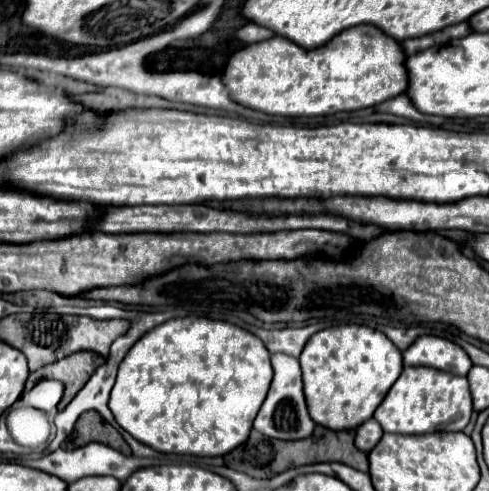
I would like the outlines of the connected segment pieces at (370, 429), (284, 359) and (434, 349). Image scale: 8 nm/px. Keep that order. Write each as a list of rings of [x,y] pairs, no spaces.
[[[375,419],[365,421],[363,425],[357,427],[357,437],[355,437],[355,447],[369,453],[383,437],[383,429]]]
[[[271,355],[271,365],[273,365],[273,383],[269,389],[269,395],[255,419],[255,429],[263,433],[265,437],[275,437],[283,441],[295,441],[295,439],[307,439],[315,423],[311,421],[303,397],[303,383],[301,383],[301,367],[297,359],[291,359],[289,355]]]
[[[423,335],[409,349],[405,349],[403,363],[435,367],[453,375],[467,375],[473,365],[459,345],[433,335]]]

